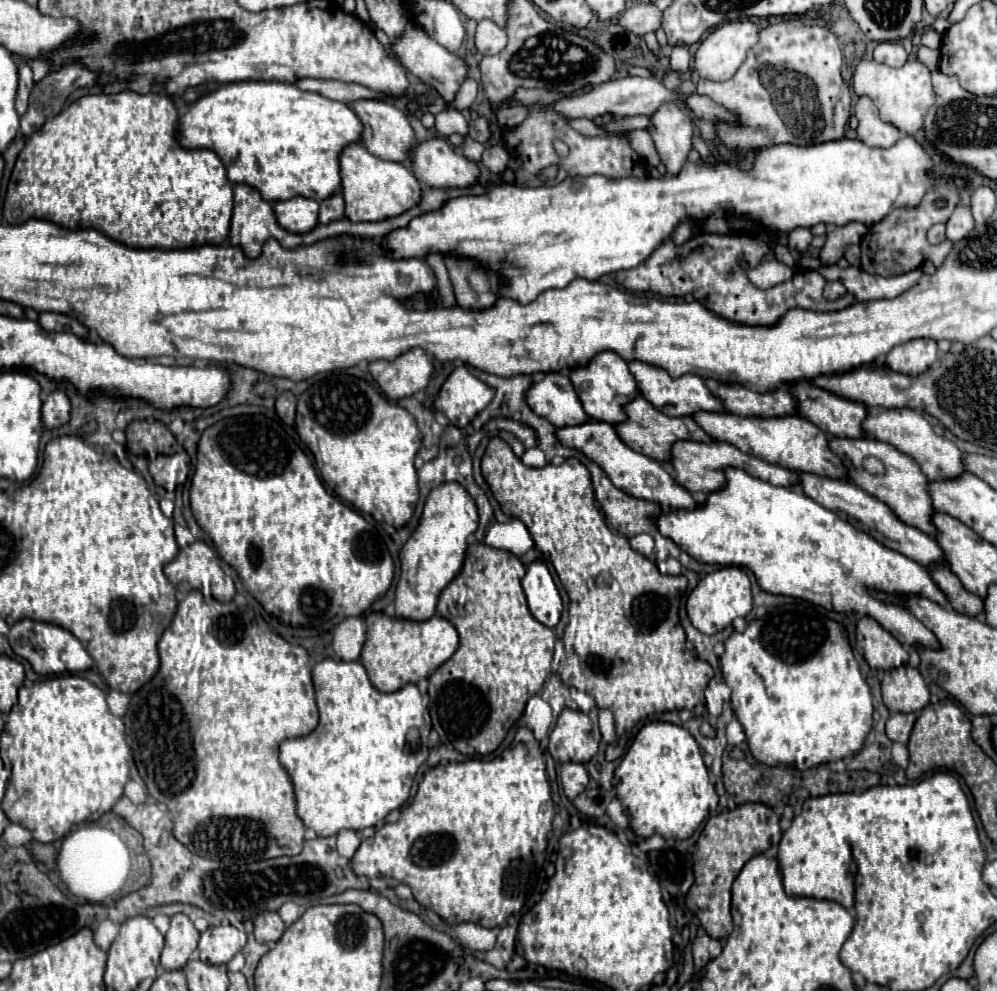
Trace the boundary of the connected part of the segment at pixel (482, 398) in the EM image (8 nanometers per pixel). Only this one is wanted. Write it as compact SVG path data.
M457 367L441 385L433 405L453 427L467 427L491 403L493 395L495 391L471 375L467 367Z

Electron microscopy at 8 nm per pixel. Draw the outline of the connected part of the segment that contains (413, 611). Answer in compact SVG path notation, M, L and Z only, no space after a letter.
M443 483L425 501L419 527L401 549L401 577L395 591L395 617L427 621L435 615L441 589L459 573L467 549L467 537L477 529L475 501L457 483Z

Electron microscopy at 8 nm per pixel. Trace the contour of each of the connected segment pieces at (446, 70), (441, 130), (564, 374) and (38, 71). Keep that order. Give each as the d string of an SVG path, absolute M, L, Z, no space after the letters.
M407 23L407 31L405 37L401 37L401 41L395 41L393 51L397 53L399 61L415 75L419 77L423 83L431 85L445 101L451 101L457 93L457 89L461 87L461 83L467 79L469 73L469 65L465 63L465 59L457 57L455 53L447 51L445 47L441 47L439 43L435 43L423 29L417 29L413 23Z
M443 109L441 113L435 115L435 129L439 135L447 137L451 133L467 133L467 119L461 111L451 111Z
M551 371L543 379L535 379L525 391L527 405L555 427L579 425L589 421L589 415L583 411L577 393L569 381L569 371Z
M33 59L33 61L29 61L29 63L31 63L31 69L33 69L33 81L39 83L39 81L47 75L47 71L49 71L49 63L39 61L39 59Z

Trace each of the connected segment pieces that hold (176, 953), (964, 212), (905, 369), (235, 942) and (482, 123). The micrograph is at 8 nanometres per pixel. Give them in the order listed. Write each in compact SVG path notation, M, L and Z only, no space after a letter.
M183 913L173 915L171 927L165 933L161 967L167 971L181 969L189 961L189 955L197 949L197 941L199 941L199 931L195 929L193 921Z
M959 205L951 219L947 221L947 239L949 241L961 241L961 237L965 237L969 231L973 229L973 215L969 211L969 207L965 205Z
M911 339L891 349L887 353L885 365L889 365L893 371L899 371L899 373L917 375L929 369L929 365L933 365L935 359L937 359L937 341Z
M233 925L213 927L205 947L205 957L213 965L223 965L243 949L243 943L245 943L245 937L237 927Z
M477 117L471 127L469 127L469 135L479 141L479 143L487 143L491 139L491 129L489 129L489 123L485 117Z

